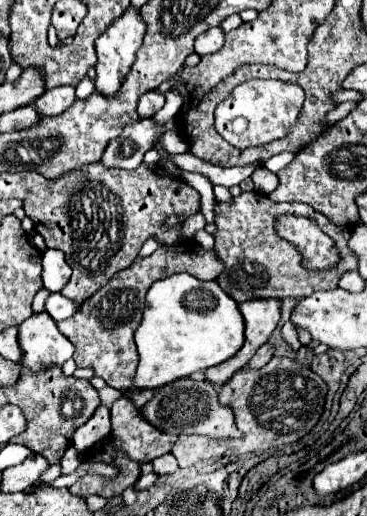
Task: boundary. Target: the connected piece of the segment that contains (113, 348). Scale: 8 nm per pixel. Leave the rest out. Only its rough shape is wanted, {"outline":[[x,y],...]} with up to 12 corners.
{"outline":[[214,251],[136,257],[58,323],[78,367],[114,389],[136,373],[134,331],[150,285],[188,271],[210,281]]}

